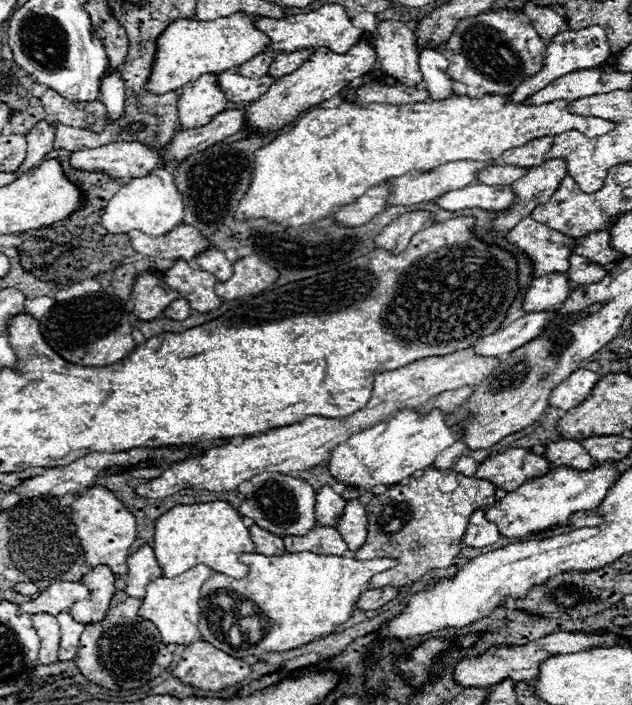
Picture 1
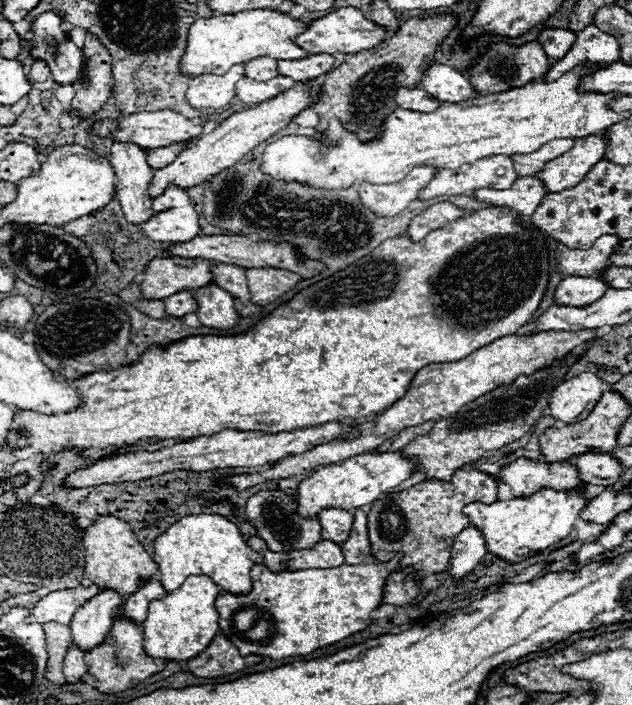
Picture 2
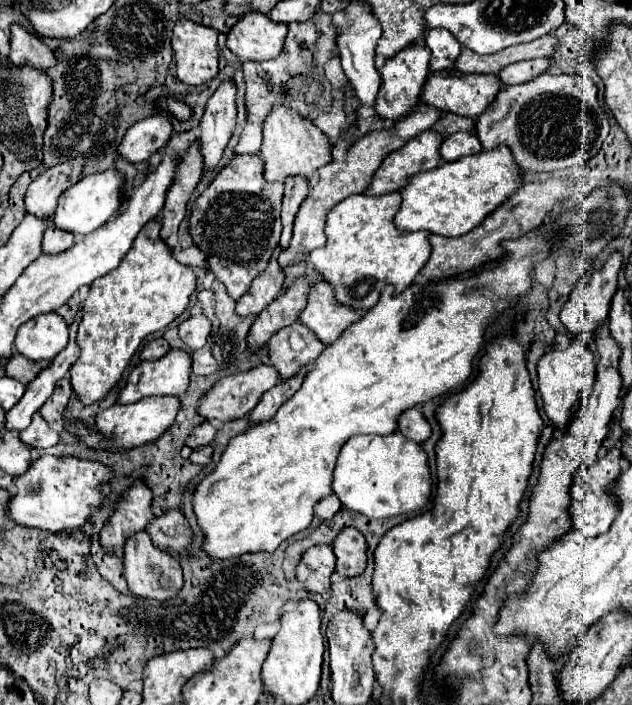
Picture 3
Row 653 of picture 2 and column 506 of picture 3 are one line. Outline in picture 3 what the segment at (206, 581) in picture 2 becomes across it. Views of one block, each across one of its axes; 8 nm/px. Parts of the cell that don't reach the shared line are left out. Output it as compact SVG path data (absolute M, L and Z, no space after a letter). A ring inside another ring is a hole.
M506 146L482 150L476 156L464 156L456 162L444 162L434 170L418 172L418 176L400 190L402 204L394 222L400 230L428 230L442 236L462 236L518 192L522 182L522 170L514 164L514 156L510 156Z

